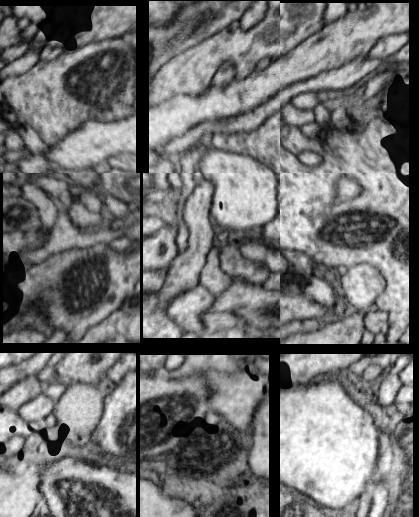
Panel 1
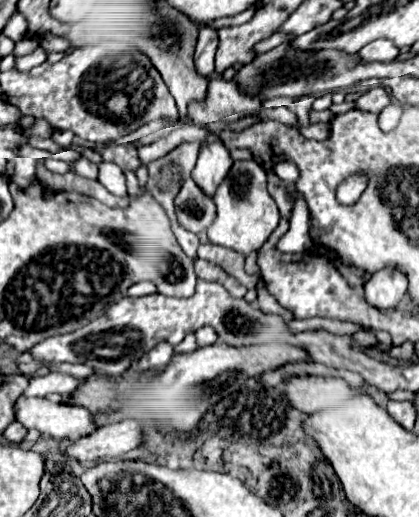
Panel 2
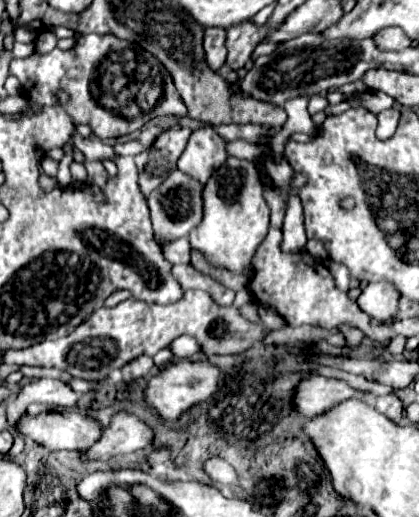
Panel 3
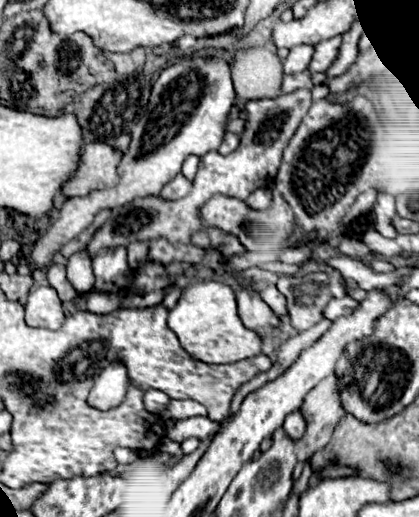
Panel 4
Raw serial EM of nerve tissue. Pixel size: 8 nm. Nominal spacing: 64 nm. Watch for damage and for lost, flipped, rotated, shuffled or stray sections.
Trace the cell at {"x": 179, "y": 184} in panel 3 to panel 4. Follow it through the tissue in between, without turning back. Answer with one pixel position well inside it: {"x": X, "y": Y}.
{"x": 272, "y": 297}

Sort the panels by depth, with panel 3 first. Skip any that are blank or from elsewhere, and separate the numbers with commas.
3, 2, 4, 1

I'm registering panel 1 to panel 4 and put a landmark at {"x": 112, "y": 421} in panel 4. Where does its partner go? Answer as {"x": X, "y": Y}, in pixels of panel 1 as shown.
{"x": 354, "y": 163}

